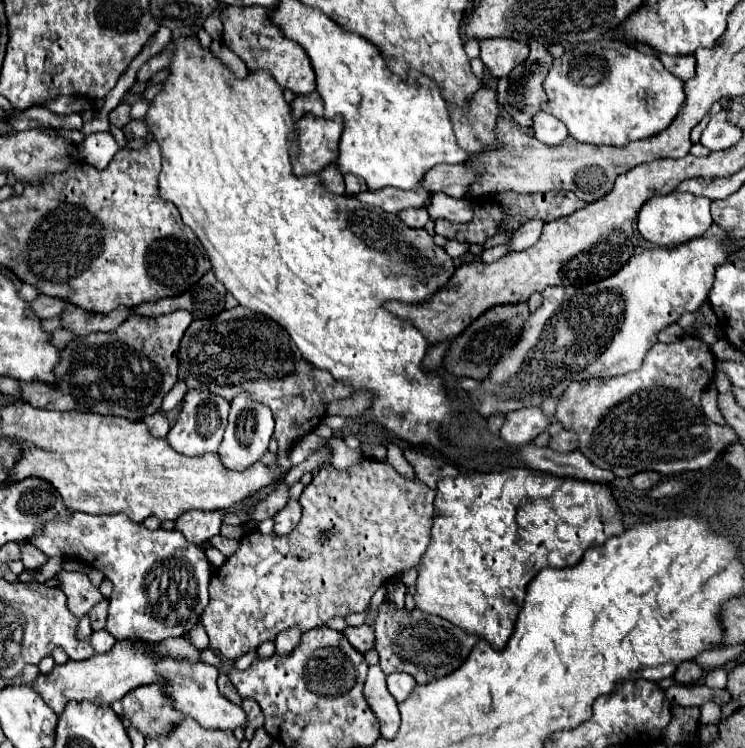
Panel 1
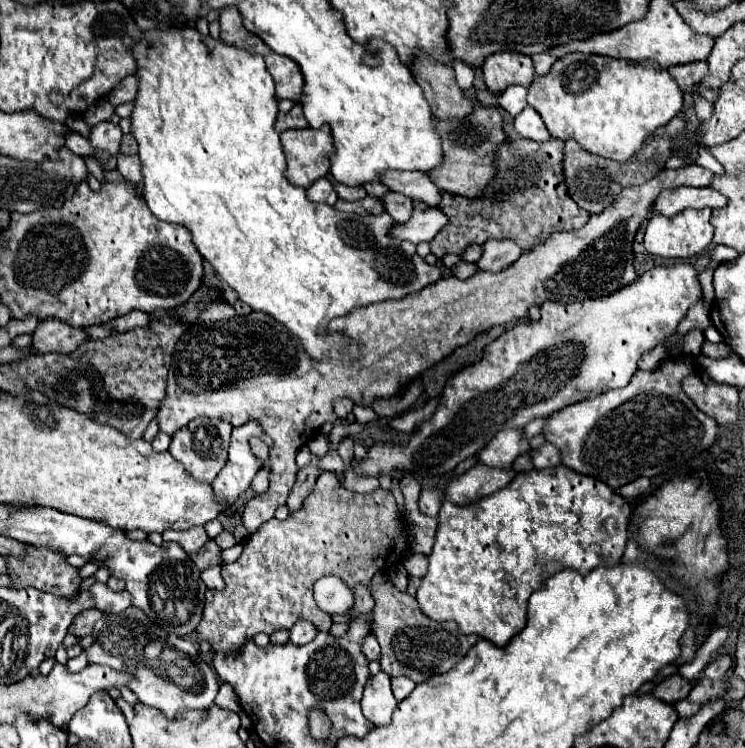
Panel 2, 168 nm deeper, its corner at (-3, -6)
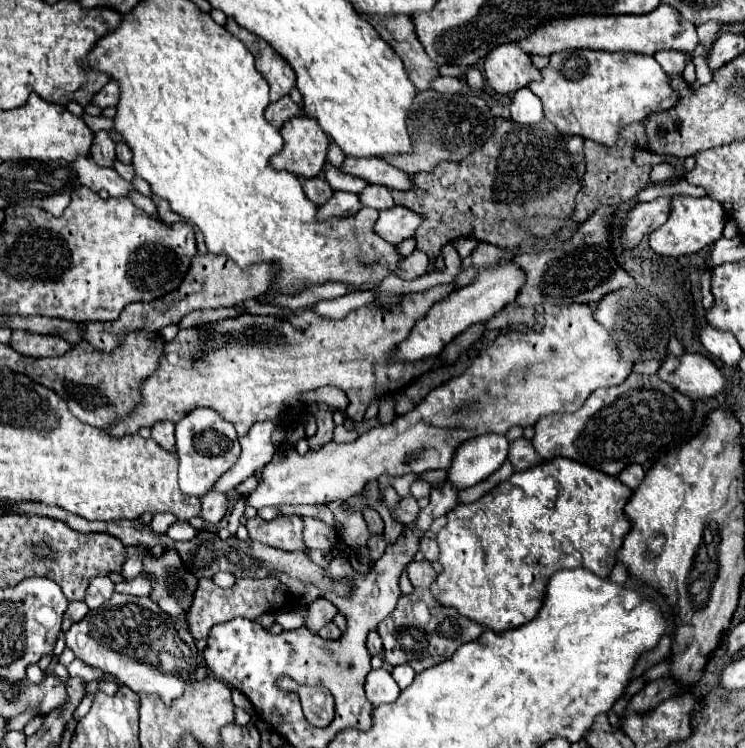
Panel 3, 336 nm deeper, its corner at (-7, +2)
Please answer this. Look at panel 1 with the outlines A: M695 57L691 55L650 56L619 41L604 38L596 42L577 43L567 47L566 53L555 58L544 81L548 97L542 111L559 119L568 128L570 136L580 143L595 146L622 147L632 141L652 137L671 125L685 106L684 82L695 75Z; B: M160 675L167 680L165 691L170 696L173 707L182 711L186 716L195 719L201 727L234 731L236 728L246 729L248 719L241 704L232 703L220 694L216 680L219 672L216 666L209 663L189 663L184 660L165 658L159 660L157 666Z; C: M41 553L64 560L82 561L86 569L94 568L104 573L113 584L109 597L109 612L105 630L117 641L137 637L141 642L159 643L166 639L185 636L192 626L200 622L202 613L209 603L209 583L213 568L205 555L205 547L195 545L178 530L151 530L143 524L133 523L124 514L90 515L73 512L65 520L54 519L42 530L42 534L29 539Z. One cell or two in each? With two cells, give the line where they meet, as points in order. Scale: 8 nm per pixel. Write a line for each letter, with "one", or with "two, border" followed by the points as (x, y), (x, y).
A: two, border (657, 56), (661, 64), (683, 82)
B: one
C: one

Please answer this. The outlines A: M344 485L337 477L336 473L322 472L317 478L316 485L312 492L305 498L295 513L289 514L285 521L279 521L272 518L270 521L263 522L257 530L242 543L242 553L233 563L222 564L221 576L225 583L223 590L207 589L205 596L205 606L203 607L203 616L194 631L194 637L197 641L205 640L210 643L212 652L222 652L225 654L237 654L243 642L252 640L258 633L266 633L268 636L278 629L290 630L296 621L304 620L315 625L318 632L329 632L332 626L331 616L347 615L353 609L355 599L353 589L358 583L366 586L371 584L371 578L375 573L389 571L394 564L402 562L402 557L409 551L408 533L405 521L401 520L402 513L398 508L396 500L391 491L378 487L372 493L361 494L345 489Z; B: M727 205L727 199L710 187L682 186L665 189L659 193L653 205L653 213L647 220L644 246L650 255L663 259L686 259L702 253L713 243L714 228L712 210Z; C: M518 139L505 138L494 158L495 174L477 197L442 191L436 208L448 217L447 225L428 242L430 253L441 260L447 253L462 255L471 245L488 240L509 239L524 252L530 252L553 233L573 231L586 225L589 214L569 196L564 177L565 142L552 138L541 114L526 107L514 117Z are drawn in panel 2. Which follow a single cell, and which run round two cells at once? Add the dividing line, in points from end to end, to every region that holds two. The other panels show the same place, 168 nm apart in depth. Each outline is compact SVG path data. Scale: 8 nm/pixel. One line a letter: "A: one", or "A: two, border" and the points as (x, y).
A: two, border (352, 590), (334, 574), (321, 576), (312, 585), (314, 602), (330, 616)
B: two, border (711, 210), (707, 206), (702, 208), (688, 207), (670, 217), (653, 213)
C: two, border (519, 137), (530, 138), (539, 142), (551, 138)

